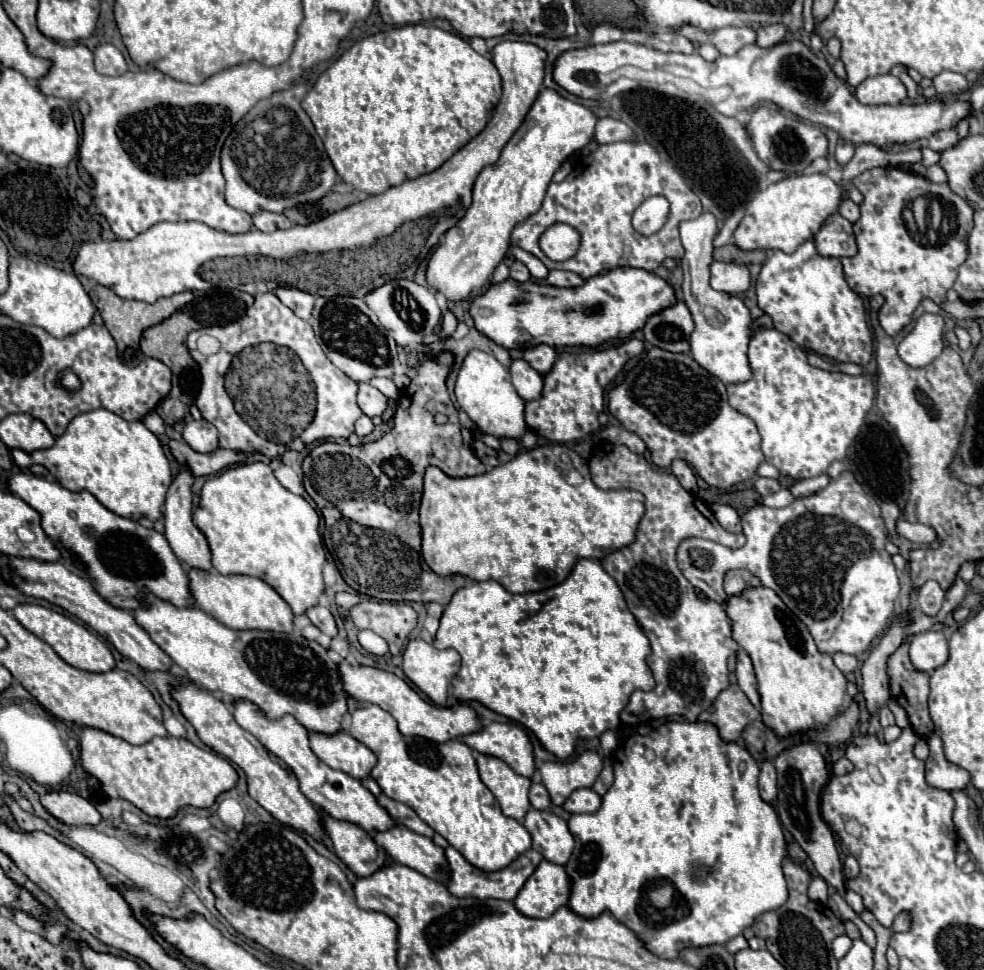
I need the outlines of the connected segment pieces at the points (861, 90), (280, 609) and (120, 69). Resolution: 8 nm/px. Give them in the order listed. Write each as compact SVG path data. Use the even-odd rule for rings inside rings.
M875 75L855 87L855 97L865 105L899 105L907 99L907 89L899 77Z
M201 569L187 571L191 581L191 591L195 601L219 623L229 629L257 629L257 631L277 631L277 633L293 633L293 613L289 605L281 599L281 595L269 587L259 577L249 575L219 575Z
M99 45L95 51L95 69L101 75L123 75L127 71L125 57L115 45Z

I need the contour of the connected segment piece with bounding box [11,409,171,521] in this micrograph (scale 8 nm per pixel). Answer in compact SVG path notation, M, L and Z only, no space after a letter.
M97 409L97 411L77 415L67 425L65 433L59 435L55 439L55 445L49 449L39 449L39 451L31 451L31 453L27 453L23 449L13 449L11 457L13 457L15 465L19 465L21 469L27 469L35 463L43 465L65 489L89 491L109 511L113 511L121 517L135 519L135 521L141 517L157 521L161 517L165 493L171 485L169 461L165 457L165 451L163 451L159 439L141 421L123 421L121 417L109 413L107 409Z

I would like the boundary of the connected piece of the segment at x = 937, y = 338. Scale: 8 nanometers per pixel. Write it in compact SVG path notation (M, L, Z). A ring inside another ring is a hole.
M921 315L913 331L899 343L899 357L911 367L929 365L945 347L943 327L945 321L941 315Z

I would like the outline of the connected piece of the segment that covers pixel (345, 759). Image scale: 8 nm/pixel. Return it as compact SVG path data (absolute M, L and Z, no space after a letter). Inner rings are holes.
M339 731L335 735L309 733L309 739L313 753L323 763L327 763L331 769L341 769L353 779L367 779L371 775L371 769L377 765L375 753L345 731Z

